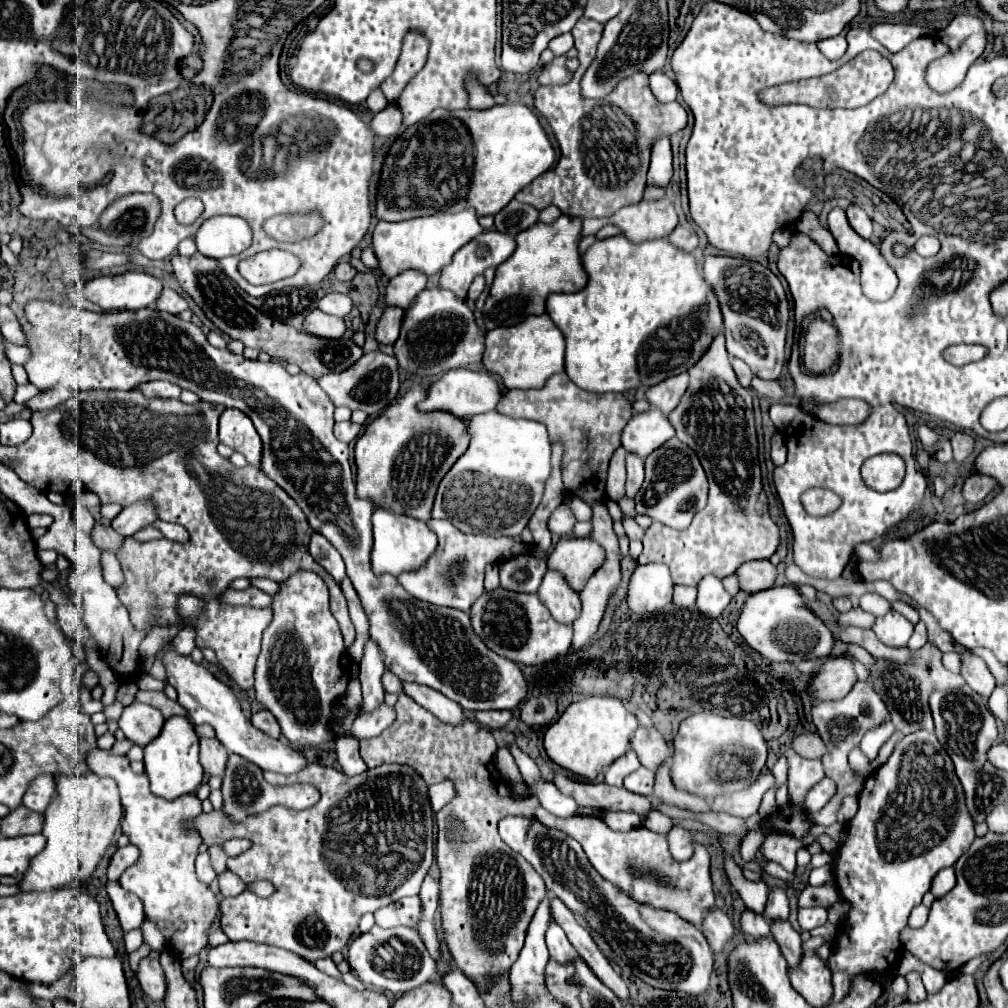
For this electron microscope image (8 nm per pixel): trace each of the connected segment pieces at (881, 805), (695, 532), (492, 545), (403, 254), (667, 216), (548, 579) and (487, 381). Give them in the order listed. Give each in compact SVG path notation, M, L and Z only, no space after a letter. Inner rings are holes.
M918 730L904 736L888 762L878 768L858 794L858 812L846 824L846 840L836 856L836 884L844 902L850 904L846 920L838 926L834 952L828 958L832 972L846 972L852 980L856 974L886 974L894 968L900 954L900 932L908 926L908 916L922 896L930 890L930 882L938 870L954 866L954 862L970 848L974 822L964 808L964 792L954 774L954 764L934 732Z
M724 334L716 336L712 348L708 348L700 364L690 368L688 374L690 388L668 418L676 428L678 440L698 454L706 470L710 484L708 504L694 516L686 530L652 522L644 534L644 550L638 564L664 562L670 568L674 584L696 586L706 574L726 578L744 562L770 558L780 546L780 530L770 522L768 498L762 494L752 396L750 390L742 388L730 366Z
M428 520L428 526L436 532L438 536L438 548L436 552L428 558L426 566L412 572L402 572L398 576L398 582L404 586L404 590L428 604L436 606L450 606L468 612L474 600L484 592L484 568L486 564L494 564L498 560L504 560L508 556L526 552L526 546L522 542L514 542L512 538L492 538L492 536L472 536L472 534L462 534L456 526L452 526L448 520ZM442 540L458 540L458 542L442 542Z
M472 208L460 212L438 212L432 216L412 218L404 222L380 220L374 230L372 248L376 258L380 260L380 270L388 278L394 278L404 270L420 270L430 276L448 266L452 262L452 256L480 232L482 226L478 224L478 214Z
M668 198L642 200L620 208L608 220L584 220L582 234L596 234L604 224L616 224L622 228L624 236L630 236L630 240L654 240L668 236L676 228L678 214Z
M558 570L546 572L538 588L538 596L544 602L544 606L552 612L552 616L564 624L572 624L580 615L580 596Z
M456 368L456 370L448 370L440 380L436 380L430 390L428 390L428 398L420 404L420 410L448 410L454 416L460 418L472 418L476 414L482 412L490 412L496 410L496 404L500 402L502 390L500 384L496 380L494 374L486 372L486 370L470 370L470 368Z

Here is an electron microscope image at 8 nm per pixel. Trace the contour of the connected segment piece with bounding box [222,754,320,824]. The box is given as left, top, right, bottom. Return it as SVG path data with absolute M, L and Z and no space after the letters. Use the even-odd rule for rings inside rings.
M230 754L228 760L228 768L224 774L224 782L222 782L222 812L234 822L244 822L248 816L256 816L260 812L266 812L268 808L276 806L276 804L284 804L288 808L312 808L314 804L318 804L320 800L320 792L308 784L292 784L292 786L272 786L262 778L262 770L256 768L256 764Z

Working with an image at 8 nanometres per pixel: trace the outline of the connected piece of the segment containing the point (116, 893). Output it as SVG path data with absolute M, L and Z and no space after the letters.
M108 882L106 890L108 890L108 896L114 904L116 914L118 914L118 920L122 924L122 930L130 932L130 930L142 928L142 924L144 924L144 906L142 906L140 898L132 896L132 892L124 892L120 888L120 884L112 884L112 882Z

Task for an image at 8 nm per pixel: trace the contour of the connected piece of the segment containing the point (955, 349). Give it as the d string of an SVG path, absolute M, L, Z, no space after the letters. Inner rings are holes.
M950 346L944 350L944 360L948 360L954 366L964 366L968 362L982 360L988 354L984 346Z

